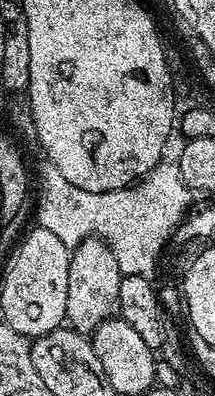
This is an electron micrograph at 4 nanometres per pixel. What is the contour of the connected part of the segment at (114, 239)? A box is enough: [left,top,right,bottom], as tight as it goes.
[37,160,186,278]

